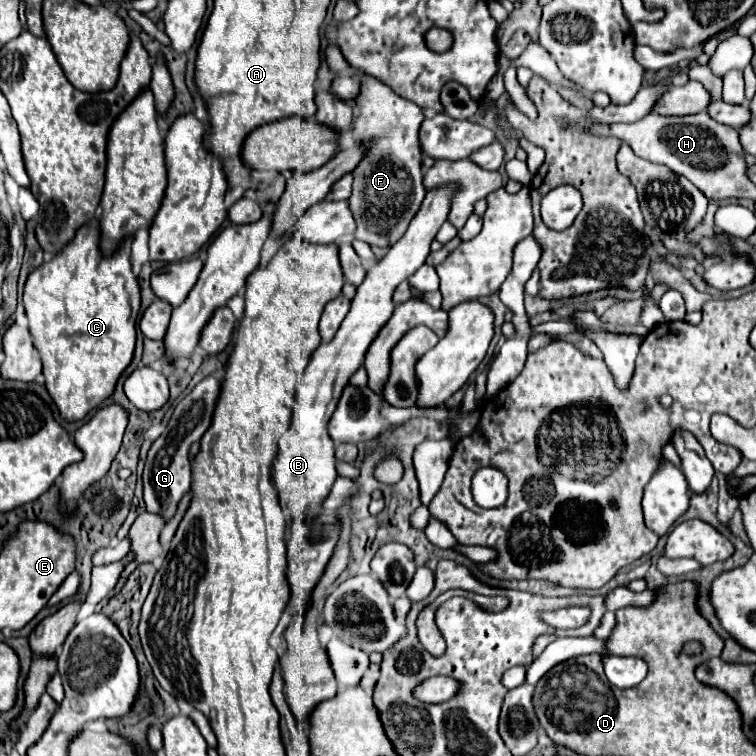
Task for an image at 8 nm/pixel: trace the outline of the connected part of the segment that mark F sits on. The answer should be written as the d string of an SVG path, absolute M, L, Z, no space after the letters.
M364 73L356 75L360 83L364 83L364 91L356 99L360 115L354 121L352 137L356 143L370 143L370 151L354 171L354 189L348 199L358 223L354 237L370 245L392 247L408 229L408 223L420 209L426 195L422 151L418 141L424 113L416 103L396 95L378 79Z

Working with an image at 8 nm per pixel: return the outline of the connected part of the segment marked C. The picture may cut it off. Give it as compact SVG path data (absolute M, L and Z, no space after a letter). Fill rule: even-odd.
M90 223L84 225L74 241L52 261L42 263L34 269L24 285L24 309L28 317L28 329L32 333L32 343L42 361L44 385L60 411L62 421L74 423L84 419L92 409L100 407L116 387L118 377L130 365L136 341L136 317L140 309L140 287L130 265L130 245L132 239L124 241L122 247L112 257L102 257L98 249L100 231Z

